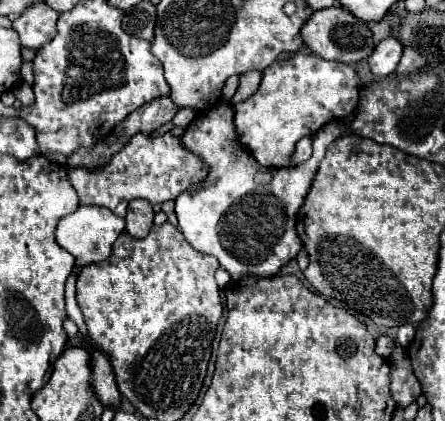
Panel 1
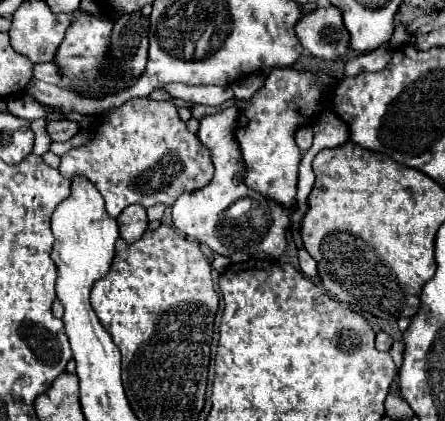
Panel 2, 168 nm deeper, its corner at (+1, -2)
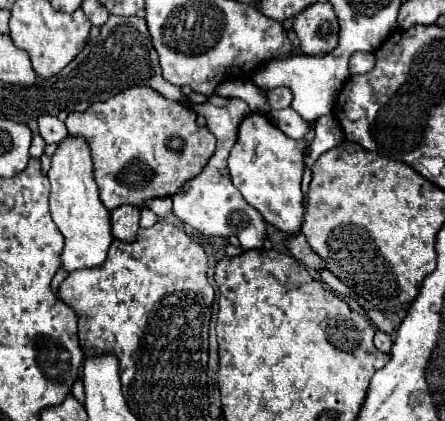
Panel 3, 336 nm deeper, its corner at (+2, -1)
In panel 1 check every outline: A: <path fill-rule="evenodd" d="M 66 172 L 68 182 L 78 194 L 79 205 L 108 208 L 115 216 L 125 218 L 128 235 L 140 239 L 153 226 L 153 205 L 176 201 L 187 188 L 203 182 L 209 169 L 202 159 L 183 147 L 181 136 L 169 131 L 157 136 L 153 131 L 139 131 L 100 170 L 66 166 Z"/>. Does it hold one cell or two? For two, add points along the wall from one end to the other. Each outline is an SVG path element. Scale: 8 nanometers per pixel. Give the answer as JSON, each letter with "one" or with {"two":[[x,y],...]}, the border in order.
{"A":{"two":[[152,205],[146,199],[141,197],[135,198],[127,205],[125,217]]}}

